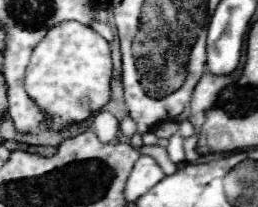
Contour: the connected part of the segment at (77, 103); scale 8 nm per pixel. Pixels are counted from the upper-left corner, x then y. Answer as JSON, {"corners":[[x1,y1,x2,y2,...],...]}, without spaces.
{"corners":[[68,21,48,29,48,35,34,47,34,53,30,57,24,75,24,89,28,97,36,103,36,107,40,107,40,111,48,115,46,117,48,129,64,131,70,125,78,125,86,121,90,115,98,113,110,101,110,81,112,81,110,43,102,35,98,35,92,27,76,21]]}

